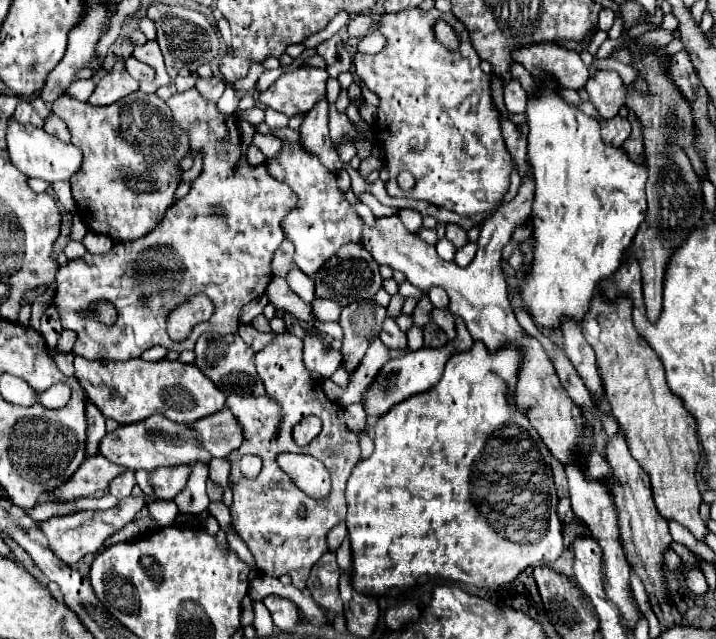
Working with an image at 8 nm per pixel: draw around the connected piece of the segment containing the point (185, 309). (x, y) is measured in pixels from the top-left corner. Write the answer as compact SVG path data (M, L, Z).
M205 295L193 297L191 301L183 303L181 309L171 311L169 315L169 335L173 337L173 341L183 341L189 331L193 329L193 325L207 321L213 313L213 305Z

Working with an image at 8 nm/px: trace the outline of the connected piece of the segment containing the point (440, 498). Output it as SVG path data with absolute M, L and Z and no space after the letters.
M475 341L471 349L453 353L449 357L449 365L445 365L441 381L429 389L429 393L421 393L417 397L409 397L401 401L401 405L393 407L389 413L379 417L375 425L375 451L369 459L361 461L349 481L347 481L347 531L351 537L353 549L353 587L361 593L383 593L391 587L409 587L415 585L419 575L439 575L445 579L461 581L465 585L475 587L499 587L515 581L515 577L527 569L529 565L545 565L555 561L563 551L563 533L561 521L557 519L557 493L553 485L553 473L549 473L551 451L535 433L529 419L513 405L513 389L517 385L517 369L521 369L521 347L517 343L505 343L497 351L485 349L481 341Z

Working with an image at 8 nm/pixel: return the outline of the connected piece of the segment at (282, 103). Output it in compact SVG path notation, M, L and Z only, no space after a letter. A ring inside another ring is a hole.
M297 69L293 73L281 75L267 91L259 95L259 101L287 117L295 113L307 113L319 99L325 97L327 77L329 75L325 69Z

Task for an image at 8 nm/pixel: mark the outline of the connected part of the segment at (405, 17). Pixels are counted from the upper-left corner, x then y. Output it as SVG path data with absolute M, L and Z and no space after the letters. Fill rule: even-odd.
M405 9L401 13L385 13L377 21L379 31L387 39L385 47L377 55L353 55L353 67L359 79L379 97L377 119L373 123L375 143L383 149L383 161L389 171L389 181L385 183L391 197L423 199L437 207L445 207L457 215L471 217L475 213L489 213L495 205L503 201L509 189L509 175L513 161L505 149L505 139L501 137L501 113L497 111L491 95L491 77L481 71L481 59L477 57L469 33L453 13L441 13L437 9ZM435 19L445 19L459 35L461 45L457 51L447 51L433 35ZM407 169L415 175L417 185L413 191L401 191L397 187L397 173Z

